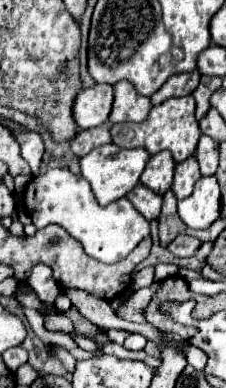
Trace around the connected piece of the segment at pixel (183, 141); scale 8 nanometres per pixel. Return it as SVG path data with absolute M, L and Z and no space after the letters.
M192 95L168 99L162 105L152 107L148 119L144 123L140 123L140 125L136 125L136 123L112 125L112 141L118 147L124 147L124 149L144 147L150 155L156 155L158 151L168 149L176 163L186 161L188 157L192 157L192 153L194 153L194 149L198 145L198 139L200 139L200 129L198 129L198 121L196 121L195 117L195 106Z

